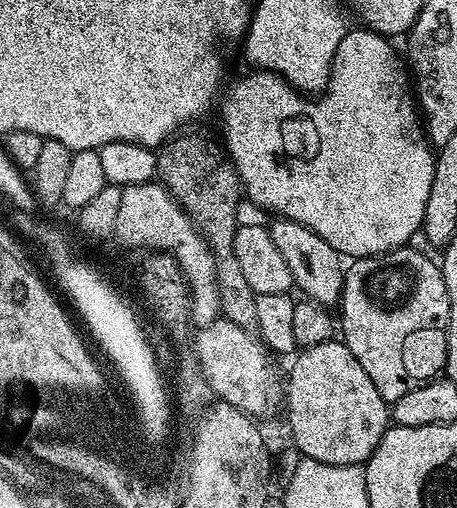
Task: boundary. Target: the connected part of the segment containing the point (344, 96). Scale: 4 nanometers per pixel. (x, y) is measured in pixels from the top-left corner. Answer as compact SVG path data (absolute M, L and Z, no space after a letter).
M365 26L357 27L351 27L344 34L344 38L340 38L340 46L336 46L336 58L332 62L326 91L317 98L299 92L283 76L277 76L274 72L254 70L251 71L251 76L240 77L222 100L222 136L220 135L224 151L238 172L238 181L242 183L242 191L247 201L251 200L256 207L263 208L266 212L274 212L270 214L275 217L300 222L300 226L308 226L308 230L320 234L320 238L324 238L328 246L332 246L346 258L378 256L382 252L390 252L394 248L409 245L413 241L410 239L414 235L416 237L419 235L424 218L424 206L428 206L428 194L432 190L432 174L436 159L435 149L426 138L426 130L416 107L416 96L412 91L412 80L399 49L397 52L390 45L393 43L378 32L372 32Z

